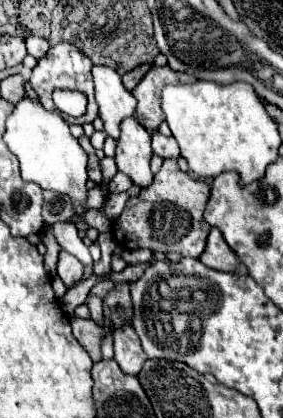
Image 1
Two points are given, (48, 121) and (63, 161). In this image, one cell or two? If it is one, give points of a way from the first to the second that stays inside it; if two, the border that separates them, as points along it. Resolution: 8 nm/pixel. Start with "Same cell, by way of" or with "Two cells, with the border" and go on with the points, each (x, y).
Same cell, by way of (55, 142)

